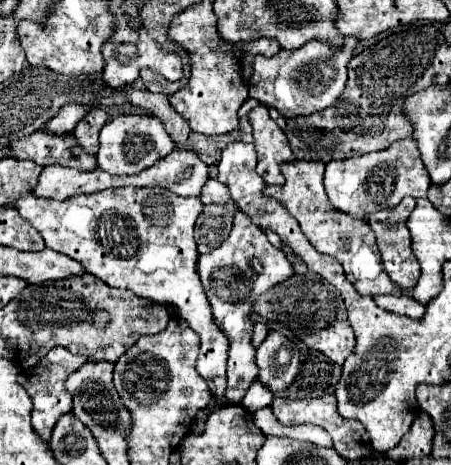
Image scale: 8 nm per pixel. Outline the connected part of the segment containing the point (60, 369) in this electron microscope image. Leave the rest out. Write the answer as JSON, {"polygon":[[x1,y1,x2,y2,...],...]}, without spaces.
{"polygon":[[52,349,46,357,40,359,40,365,36,365,34,369,22,369,18,375,18,383,26,389,26,393,30,395,34,409,32,409,32,427,38,433,38,437,46,443,50,443,52,437,52,429,56,425,56,421,72,411,72,397,70,393,66,393,64,383,68,379,68,375,72,371,76,371,82,363,86,363,88,357,78,357,72,355,66,349]]}

